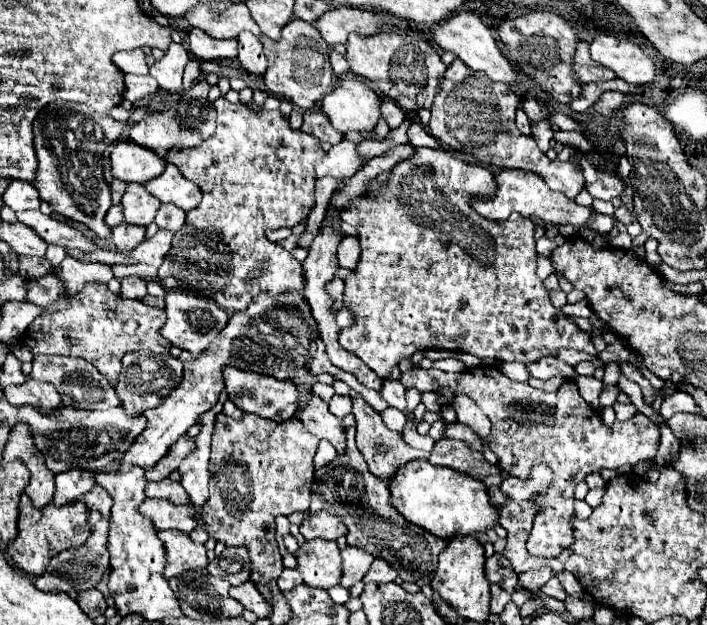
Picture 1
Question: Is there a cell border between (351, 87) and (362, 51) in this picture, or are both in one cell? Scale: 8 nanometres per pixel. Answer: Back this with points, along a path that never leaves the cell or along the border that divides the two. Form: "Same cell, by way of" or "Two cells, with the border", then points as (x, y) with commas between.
Two cells, with the border (351, 74), (358, 76), (358, 78), (364, 78), (364, 80), (371, 83), (372, 88), (383, 97)

